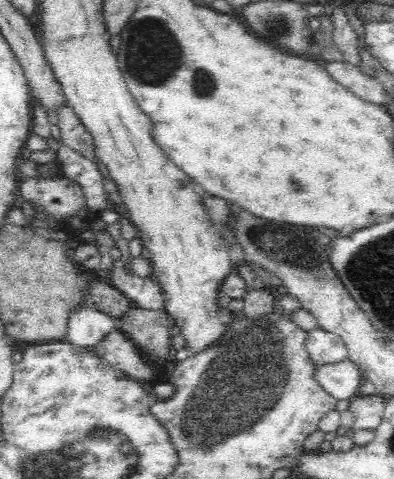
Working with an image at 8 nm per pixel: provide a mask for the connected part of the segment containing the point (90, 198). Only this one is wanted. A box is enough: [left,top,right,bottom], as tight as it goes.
[56,143,109,214]

